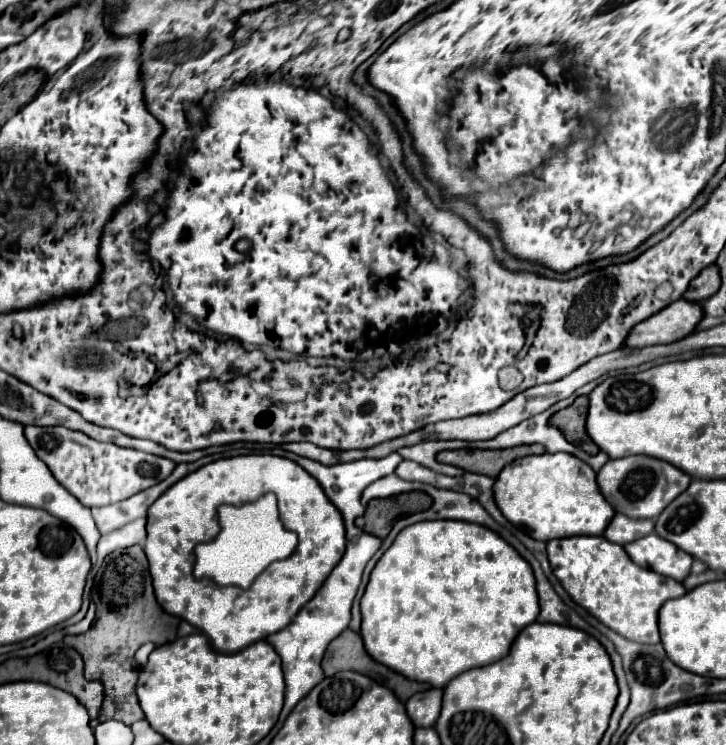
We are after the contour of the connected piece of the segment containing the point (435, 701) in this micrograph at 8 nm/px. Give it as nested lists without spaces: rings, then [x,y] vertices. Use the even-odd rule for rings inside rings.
[[[438,688],[414,694],[406,702],[406,712],[416,728],[434,726],[434,720],[438,718],[438,708],[442,708],[442,690]]]

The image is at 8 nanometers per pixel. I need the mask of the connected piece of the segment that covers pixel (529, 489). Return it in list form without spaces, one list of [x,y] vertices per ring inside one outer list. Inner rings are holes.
[[[564,452],[514,460],[498,474],[492,490],[504,518],[542,542],[576,534],[602,534],[614,516],[612,506],[598,492],[596,472]]]

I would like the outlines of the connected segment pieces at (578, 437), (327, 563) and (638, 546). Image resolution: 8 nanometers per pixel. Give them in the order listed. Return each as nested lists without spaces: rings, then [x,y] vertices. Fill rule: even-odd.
[[[576,398],[568,408],[556,412],[550,418],[550,426],[556,426],[568,442],[580,446],[584,452],[598,454],[600,448],[592,444],[590,436],[586,434],[586,410],[588,410],[588,400]]]
[[[250,454],[250,456],[234,456],[234,458],[222,458],[212,464],[206,464],[192,472],[190,476],[184,476],[178,480],[178,484],[170,486],[148,510],[148,524],[146,524],[146,546],[144,552],[148,556],[150,564],[150,576],[154,584],[154,594],[158,604],[164,608],[164,612],[178,616],[192,626],[200,628],[212,642],[212,646],[218,652],[238,652],[258,640],[264,640],[266,636],[282,630],[288,626],[298,610],[316,594],[316,590],[324,584],[332,568],[340,562],[346,546],[346,530],[342,516],[338,508],[328,500],[328,496],[322,492],[320,484],[296,462],[280,456],[270,454]],[[274,492],[278,498],[278,512],[284,528],[298,534],[298,548],[296,552],[280,562],[270,564],[248,590],[242,590],[238,586],[216,586],[210,580],[196,580],[192,576],[194,568],[194,546],[200,542],[212,540],[220,532],[218,526],[218,506],[220,504],[244,504],[248,500],[256,500],[258,496]]]
[[[648,534],[646,538],[634,540],[626,544],[624,550],[630,556],[630,560],[640,564],[642,568],[674,578],[678,582],[682,582],[690,574],[690,566],[694,560],[690,554],[662,540],[658,534]]]

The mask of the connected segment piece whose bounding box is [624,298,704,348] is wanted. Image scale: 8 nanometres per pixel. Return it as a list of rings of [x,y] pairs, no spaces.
[[[680,298],[670,306],[666,306],[664,310],[660,310],[658,314],[644,320],[642,324],[634,326],[624,346],[644,348],[644,346],[670,344],[682,340],[684,336],[694,332],[696,324],[702,320],[704,312],[700,308],[702,308],[700,304]]]

